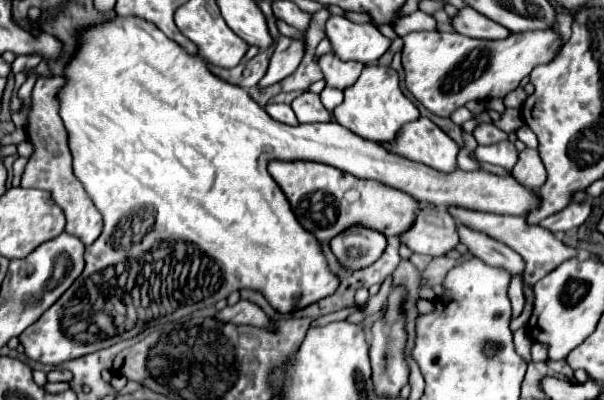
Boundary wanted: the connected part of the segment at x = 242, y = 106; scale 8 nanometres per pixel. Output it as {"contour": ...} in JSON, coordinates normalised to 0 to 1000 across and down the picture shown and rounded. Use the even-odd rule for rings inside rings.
{"contour":[[[192,43],[142,73],[126,143],[109,168],[109,198],[109,223],[99,238],[99,293],[116,338],[123,438],[169,533],[172,578],[142,623],[139,683],[89,768],[33,838],[46,898],[73,913],[99,913],[175,873],[195,853],[219,848],[245,818],[275,813],[318,778],[348,768],[354,753],[377,748],[381,733],[401,723],[430,728],[464,788],[546,743],[560,723],[563,693],[546,678],[530,603],[490,553],[474,488],[450,453],[440,408],[457,390],[469,390],[469,403],[546,408],[570,433],[623,448],[722,518],[758,513],[828,538],[877,538],[894,518],[894,488],[861,463],[851,443],[828,443],[795,423],[728,433],[629,373],[626,358],[606,353],[560,308],[490,318],[460,308],[404,223],[354,193],[331,138],[311,138],[258,63],[235,48]],[[215,728],[228,738],[228,758],[219,758]]]}

